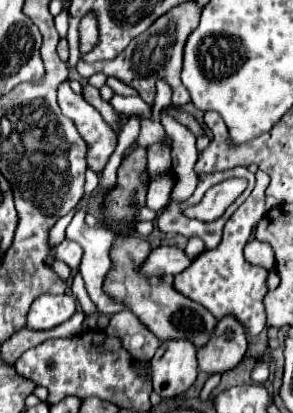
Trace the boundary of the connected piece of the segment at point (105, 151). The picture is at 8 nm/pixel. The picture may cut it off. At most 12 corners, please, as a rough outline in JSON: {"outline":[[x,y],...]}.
{"outline":[[60,85],[62,113],[88,145],[88,169],[100,173],[116,149],[116,133],[102,115]]}

